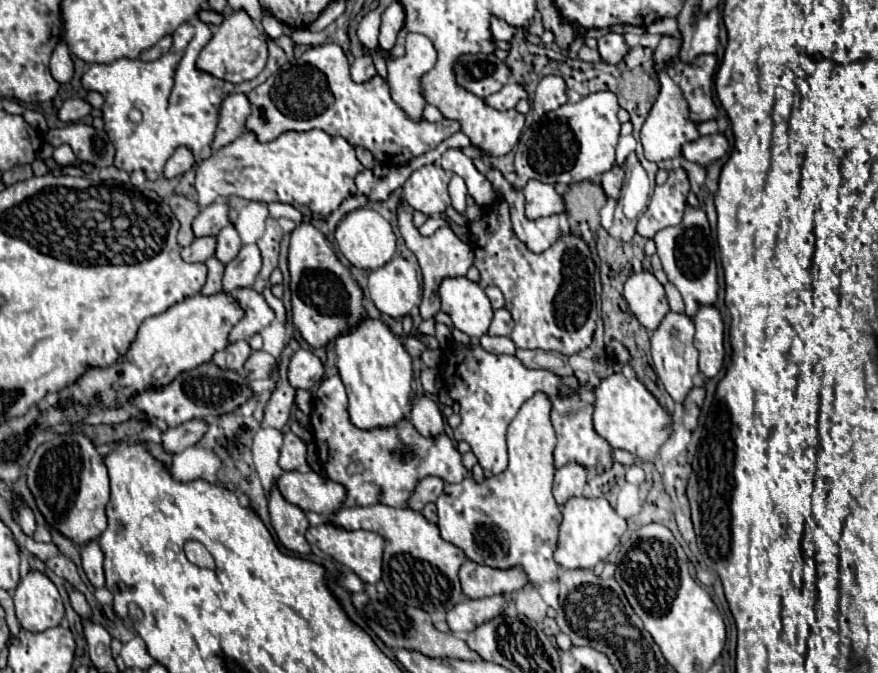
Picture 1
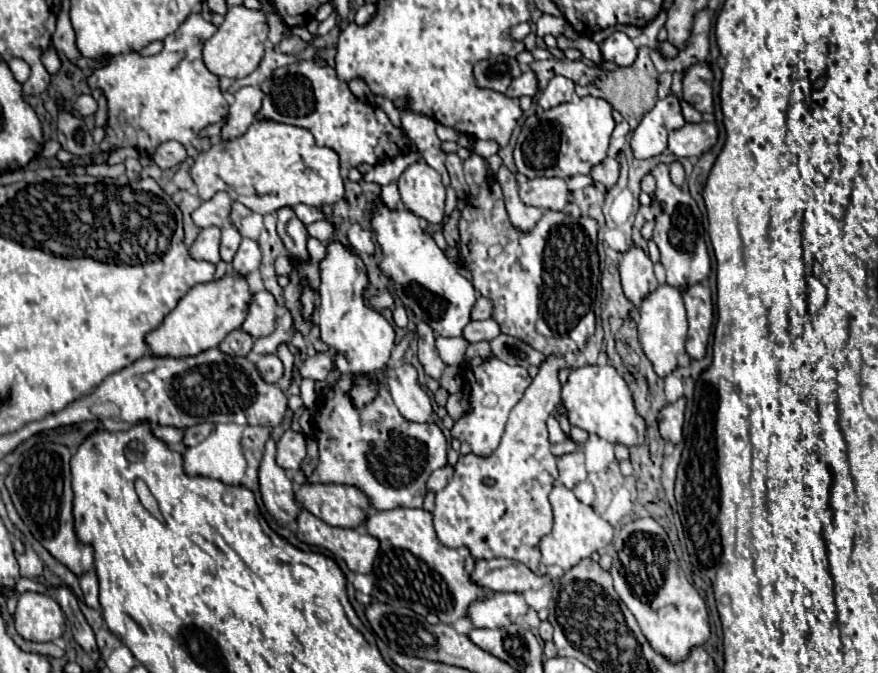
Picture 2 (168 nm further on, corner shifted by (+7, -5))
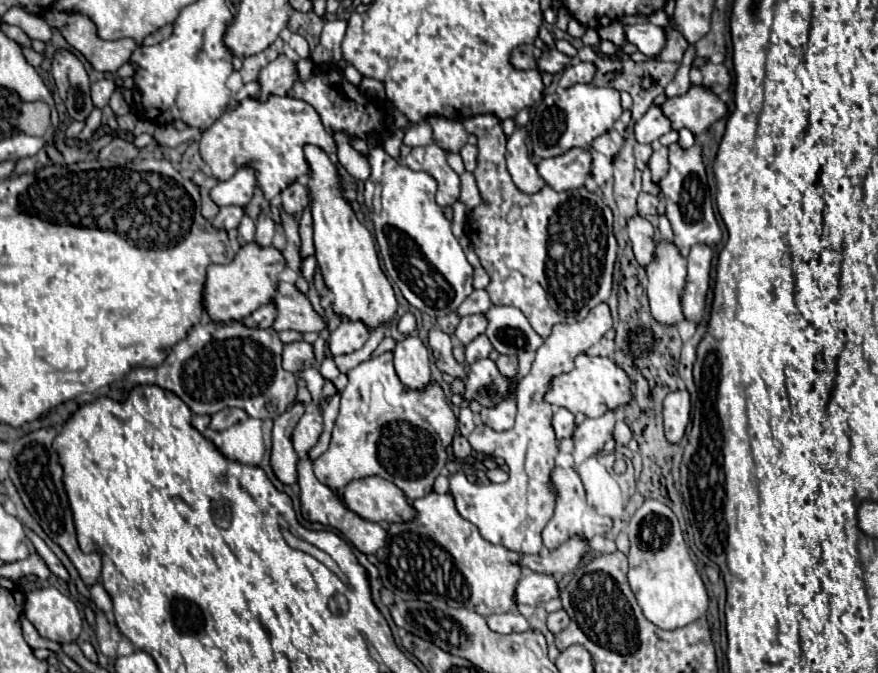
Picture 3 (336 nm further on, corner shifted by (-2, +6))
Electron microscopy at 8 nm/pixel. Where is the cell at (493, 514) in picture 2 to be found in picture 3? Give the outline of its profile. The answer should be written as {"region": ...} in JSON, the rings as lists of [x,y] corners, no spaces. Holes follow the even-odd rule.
{"region":[[[601,303],[601,307],[595,307],[583,321],[553,327],[553,333],[537,349],[537,357],[529,375],[519,381],[515,427],[497,433],[483,423],[477,423],[475,431],[467,437],[473,451],[503,457],[509,465],[509,479],[507,483],[499,485],[471,483],[465,473],[451,475],[451,495],[459,515],[473,523],[487,541],[515,553],[541,553],[541,531],[553,517],[557,501],[557,491],[551,483],[551,471],[555,469],[555,457],[559,453],[559,439],[555,437],[551,425],[553,409],[543,397],[549,393],[551,381],[563,373],[569,373],[573,369],[573,359],[595,345],[611,329],[611,325],[613,321],[609,307],[607,303]]]}

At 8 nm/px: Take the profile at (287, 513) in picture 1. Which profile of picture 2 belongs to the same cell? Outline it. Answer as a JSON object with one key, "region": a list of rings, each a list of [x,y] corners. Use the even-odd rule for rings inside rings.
{"region":[[[270,438],[266,442],[264,458],[260,462],[260,492],[268,512],[280,522],[290,524],[296,520],[300,506],[294,496],[292,480],[288,480],[286,472],[276,464],[276,442]]]}

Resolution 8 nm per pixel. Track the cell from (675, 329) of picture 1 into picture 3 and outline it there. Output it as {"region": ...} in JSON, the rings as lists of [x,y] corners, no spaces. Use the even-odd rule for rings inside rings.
{"region":[[[657,243],[655,261],[649,263],[647,277],[649,277],[647,295],[649,295],[653,319],[659,325],[679,325],[685,319],[683,309],[681,309],[681,295],[683,295],[683,287],[685,287],[685,279],[687,279],[687,259],[679,255],[675,245]]]}

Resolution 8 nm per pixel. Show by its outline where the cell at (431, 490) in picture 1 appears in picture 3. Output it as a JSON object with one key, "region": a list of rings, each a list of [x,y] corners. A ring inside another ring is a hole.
{"region":[[[457,435],[455,441],[453,441],[453,457],[455,459],[467,459],[471,455],[471,447],[469,447],[469,441],[463,437],[463,435]]]}

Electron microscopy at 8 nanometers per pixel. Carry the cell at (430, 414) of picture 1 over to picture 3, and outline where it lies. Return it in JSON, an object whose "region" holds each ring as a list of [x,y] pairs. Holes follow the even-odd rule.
{"region":[[[405,337],[393,351],[395,371],[405,387],[411,391],[423,391],[431,385],[429,353],[419,337]]]}

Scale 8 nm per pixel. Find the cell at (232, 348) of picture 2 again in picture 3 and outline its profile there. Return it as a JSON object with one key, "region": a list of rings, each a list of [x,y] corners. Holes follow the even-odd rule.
{"region":[[[273,303],[259,307],[257,311],[253,311],[249,317],[243,319],[243,325],[249,329],[267,329],[273,325],[277,311],[273,311]]]}

